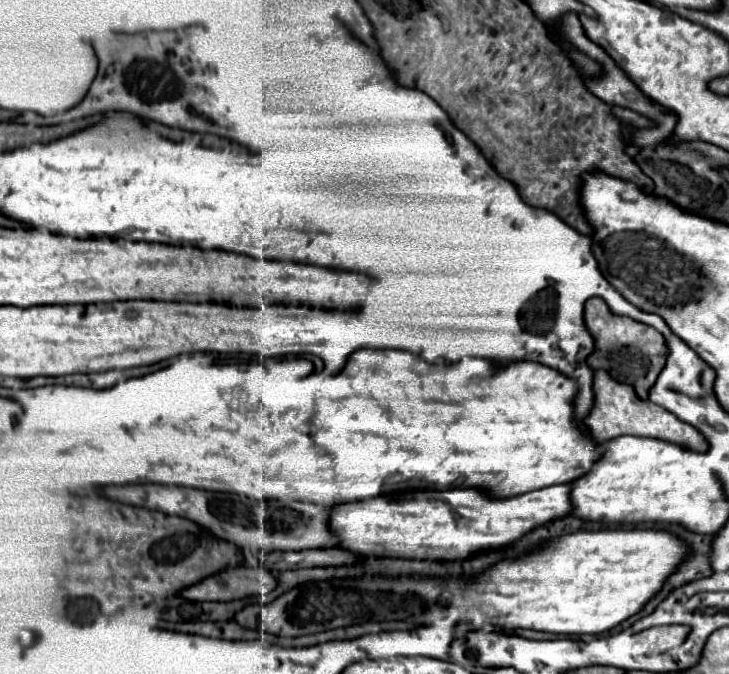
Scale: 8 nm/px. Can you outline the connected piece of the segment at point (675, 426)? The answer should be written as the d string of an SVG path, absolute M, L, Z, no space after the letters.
M604 369L594 371L592 389L594 389L594 405L592 405L592 411L584 417L584 425L590 429L590 435L596 443L604 443L620 435L634 435L634 437L652 437L652 439L676 443L696 453L704 453L708 449L708 443L694 427L686 425L676 415L654 407L650 401L642 401L630 385L622 385L614 381Z

